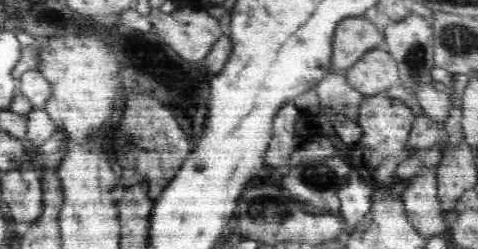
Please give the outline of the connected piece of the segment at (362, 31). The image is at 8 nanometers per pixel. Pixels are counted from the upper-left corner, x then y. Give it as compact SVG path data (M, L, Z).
M347 17L343 19L335 30L332 49L333 70L342 72L351 68L367 50L373 49L375 44L385 40L379 30L365 18Z

